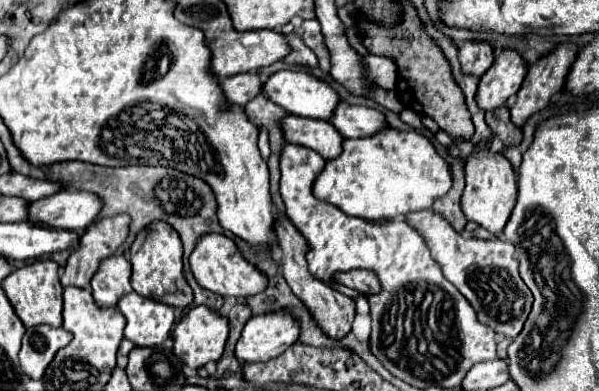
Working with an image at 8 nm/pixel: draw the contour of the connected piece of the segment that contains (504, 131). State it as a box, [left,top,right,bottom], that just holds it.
[485,107,523,147]

